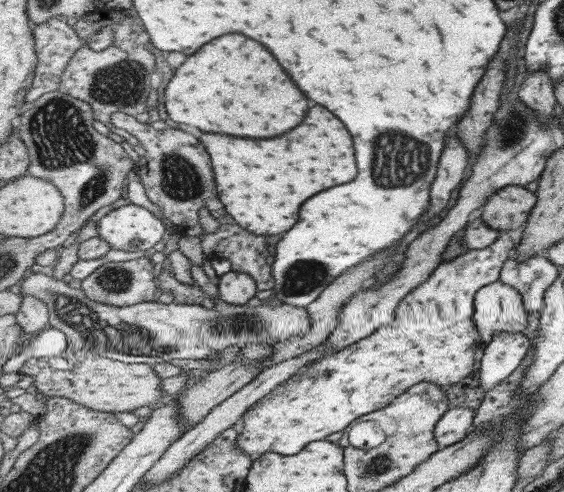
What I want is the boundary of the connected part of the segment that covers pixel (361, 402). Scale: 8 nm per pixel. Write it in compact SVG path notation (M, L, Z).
M498 236L492 246L472 249L450 262L441 262L432 276L418 285L396 309L396 319L381 326L369 337L354 342L348 349L316 360L278 389L253 405L243 417L236 438L238 450L243 454L264 454L276 450L278 454L294 456L302 452L310 442L326 440L330 434L342 432L356 418L384 409L394 398L422 382L436 384L451 390L470 377L479 360L478 348L482 342L482 332L475 322L475 296L493 282L500 281L504 264L513 256L517 243L508 236Z

